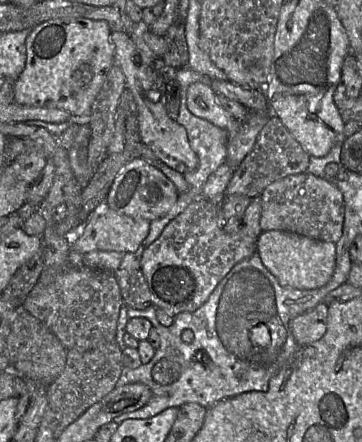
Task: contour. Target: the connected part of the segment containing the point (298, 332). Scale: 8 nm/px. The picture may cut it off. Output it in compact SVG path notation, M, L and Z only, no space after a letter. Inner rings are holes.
M320 303L313 309L300 314L290 322L290 331L299 347L321 339L327 327L328 307Z

